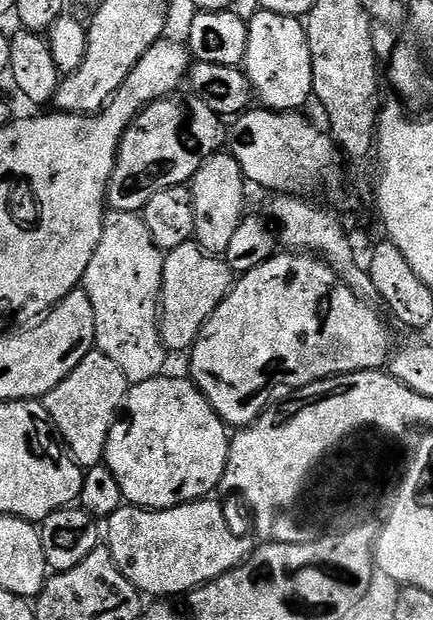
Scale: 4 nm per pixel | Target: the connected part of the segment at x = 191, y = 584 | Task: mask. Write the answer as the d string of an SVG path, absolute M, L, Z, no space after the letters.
M214 499L188 501L185 505L176 505L170 509L138 509L136 507L122 507L107 518L107 544L119 571L127 578L137 592L142 595L150 593L153 599L173 599L176 593L188 595L202 585L207 585L224 573L230 573L253 552L254 542L240 537L229 526L225 518L225 509Z

